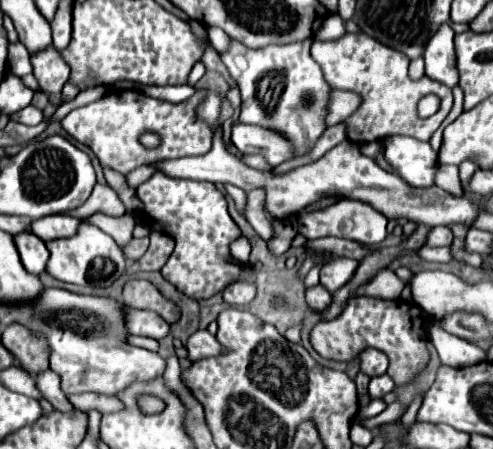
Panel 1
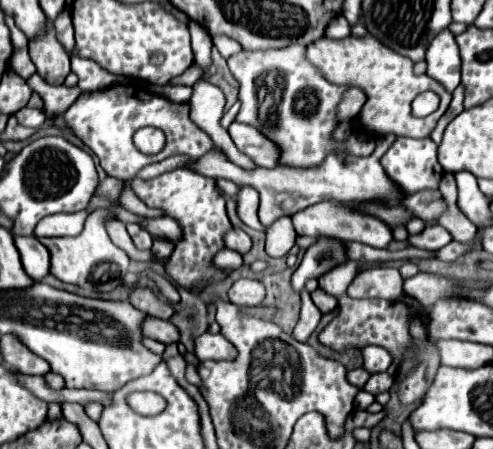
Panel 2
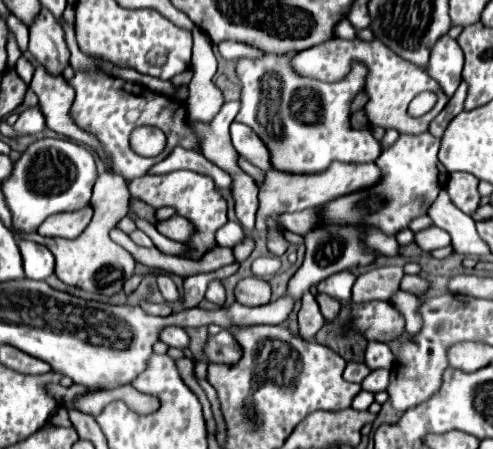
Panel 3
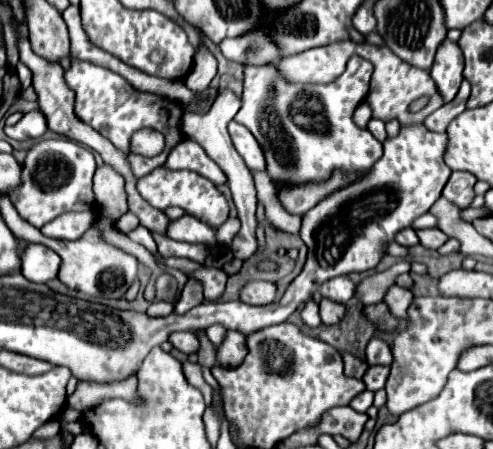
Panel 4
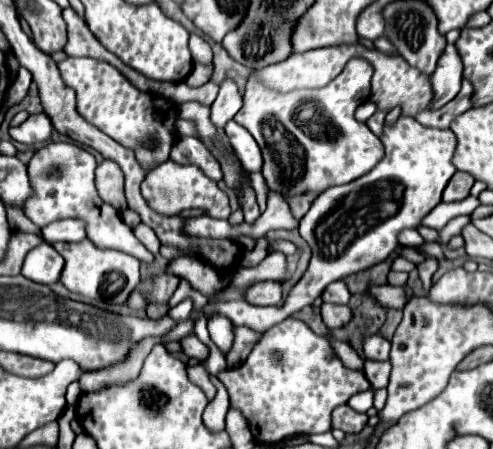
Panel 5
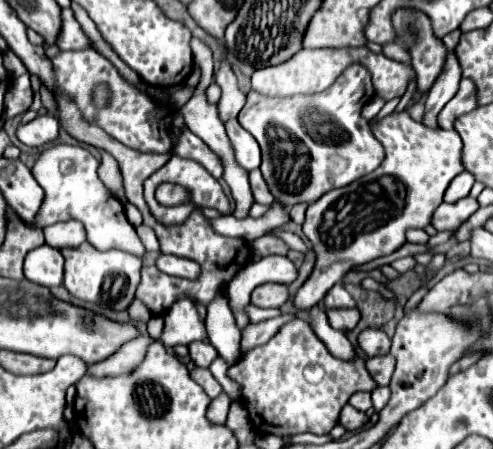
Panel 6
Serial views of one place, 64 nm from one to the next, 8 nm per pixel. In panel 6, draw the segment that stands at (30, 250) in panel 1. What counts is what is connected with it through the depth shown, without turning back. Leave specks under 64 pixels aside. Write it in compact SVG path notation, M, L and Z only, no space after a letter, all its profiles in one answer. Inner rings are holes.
M44 244L28 252L24 260L24 276L40 286L54 288L64 280L64 256L60 250Z

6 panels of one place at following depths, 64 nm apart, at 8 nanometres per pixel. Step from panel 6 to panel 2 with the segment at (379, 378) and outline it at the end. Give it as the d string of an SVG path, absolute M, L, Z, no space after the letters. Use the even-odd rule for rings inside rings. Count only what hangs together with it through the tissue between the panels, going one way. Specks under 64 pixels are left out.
M380 372L380 374L372 374L372 376L368 378L364 390L376 396L376 394L380 394L380 392L390 390L392 384L394 384L394 378L392 378L388 372Z

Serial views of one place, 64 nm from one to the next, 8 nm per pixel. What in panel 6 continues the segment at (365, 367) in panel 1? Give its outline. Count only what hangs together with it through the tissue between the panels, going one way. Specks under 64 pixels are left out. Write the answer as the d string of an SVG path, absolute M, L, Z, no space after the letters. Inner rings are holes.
M366 328L366 330L362 330L360 336L358 336L358 344L368 356L388 354L388 350L390 350L390 338L386 336L386 332L382 328Z

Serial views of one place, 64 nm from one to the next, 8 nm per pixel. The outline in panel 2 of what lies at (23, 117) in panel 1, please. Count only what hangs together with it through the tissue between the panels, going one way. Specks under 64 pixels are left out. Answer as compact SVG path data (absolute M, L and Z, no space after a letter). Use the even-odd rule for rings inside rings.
M22 108L16 112L16 118L18 118L18 124L22 126L28 126L28 128L40 128L44 122L46 122L46 116L42 110L38 108Z

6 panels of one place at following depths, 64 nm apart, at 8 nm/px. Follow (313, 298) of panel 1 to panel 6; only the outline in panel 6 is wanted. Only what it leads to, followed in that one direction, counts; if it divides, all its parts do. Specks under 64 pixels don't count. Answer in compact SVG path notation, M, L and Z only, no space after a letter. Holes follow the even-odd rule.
M342 308L342 310L326 310L328 314L328 322L332 328L342 330L342 332L350 332L356 328L356 324L360 322L360 312L356 308Z

